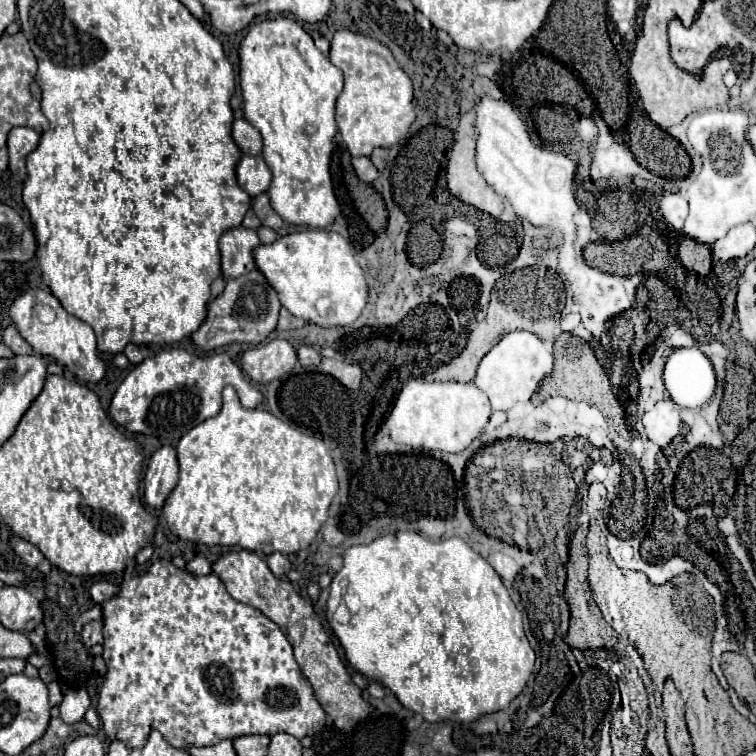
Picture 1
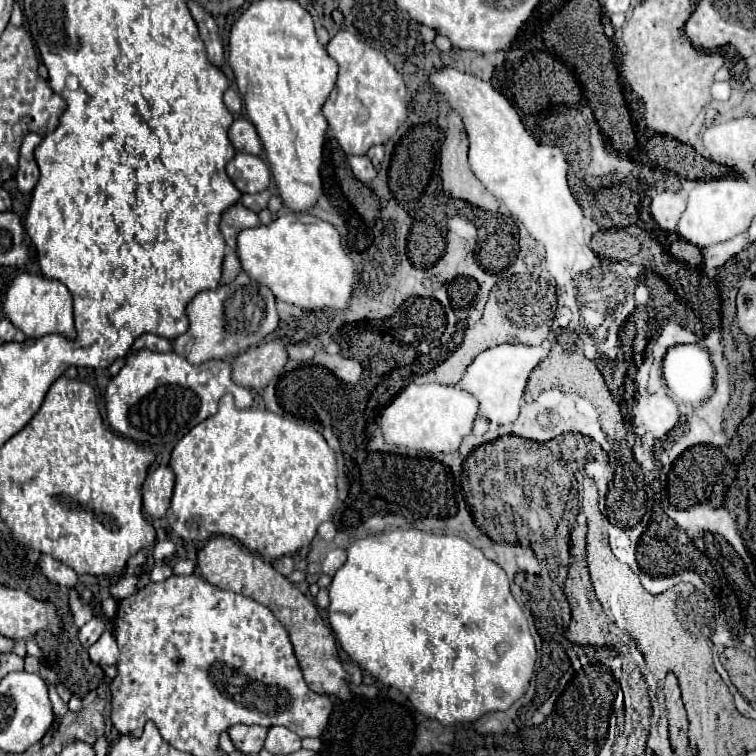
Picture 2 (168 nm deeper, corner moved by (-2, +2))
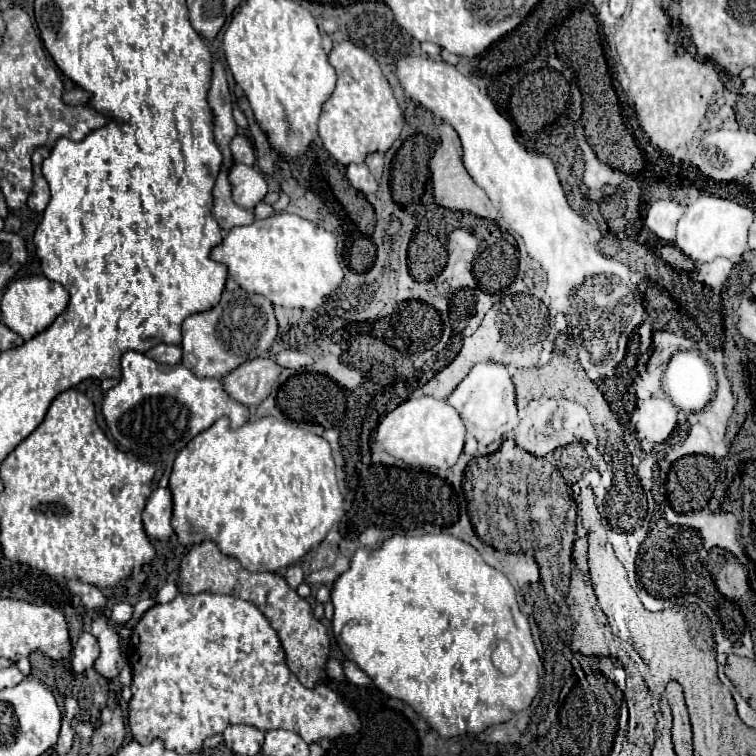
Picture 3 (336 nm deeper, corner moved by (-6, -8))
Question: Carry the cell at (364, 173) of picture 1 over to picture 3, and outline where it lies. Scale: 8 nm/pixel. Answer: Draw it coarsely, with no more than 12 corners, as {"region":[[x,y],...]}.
{"region":[[348,165],[346,177],[360,193],[374,193],[378,189],[370,169]]}

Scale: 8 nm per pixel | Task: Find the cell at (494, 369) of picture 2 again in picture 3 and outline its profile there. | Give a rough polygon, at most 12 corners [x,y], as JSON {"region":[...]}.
{"region":[[478,363],[446,399],[468,435],[492,443],[518,425],[512,373]]}

